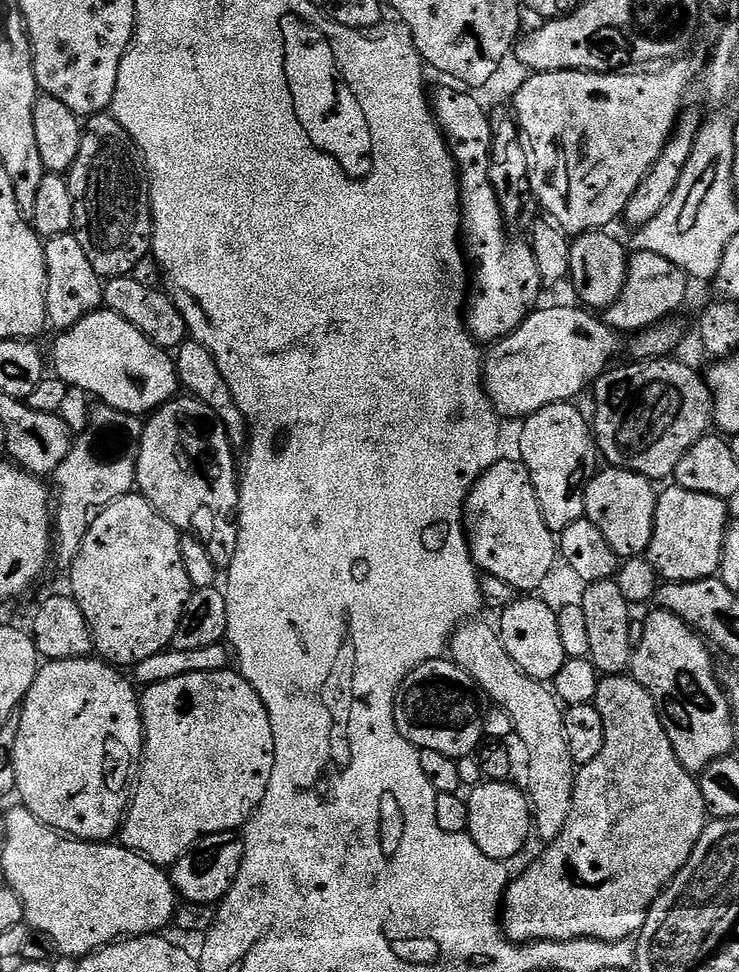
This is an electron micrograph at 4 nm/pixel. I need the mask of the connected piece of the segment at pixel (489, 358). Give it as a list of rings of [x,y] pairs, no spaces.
[[[540,308],[528,313],[527,318],[510,335],[497,340],[487,349],[483,357],[484,390],[496,409],[497,416],[505,421],[523,421],[551,404],[562,404],[575,401],[576,395],[584,387],[591,385],[597,378],[604,375],[613,363],[612,355],[616,352],[617,333],[613,332],[599,315],[576,308]]]

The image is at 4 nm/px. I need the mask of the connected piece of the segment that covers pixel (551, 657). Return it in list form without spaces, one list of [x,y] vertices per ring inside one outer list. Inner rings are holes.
[[[517,598],[499,613],[498,631],[500,641],[510,654],[510,658],[531,680],[541,682],[555,681],[558,670],[562,670],[566,659],[562,650],[562,638],[558,635],[557,609],[551,608],[544,600],[536,598]]]

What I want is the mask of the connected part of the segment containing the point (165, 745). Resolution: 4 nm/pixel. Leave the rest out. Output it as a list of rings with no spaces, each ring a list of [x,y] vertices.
[[[236,670],[223,672],[186,673],[169,681],[149,684],[140,696],[140,717],[144,720],[144,758],[140,761],[140,771],[134,781],[134,791],[124,817],[124,823],[118,833],[118,840],[123,847],[131,852],[139,852],[150,862],[161,866],[171,866],[176,863],[186,850],[193,848],[204,836],[213,836],[219,832],[236,832],[252,819],[256,808],[266,794],[266,786],[270,786],[270,774],[274,774],[274,730],[270,726],[270,718],[262,698],[243,676]]]

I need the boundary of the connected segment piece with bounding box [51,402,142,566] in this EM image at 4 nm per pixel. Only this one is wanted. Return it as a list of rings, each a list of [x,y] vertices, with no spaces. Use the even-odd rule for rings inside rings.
[[[100,402],[88,413],[88,425],[72,441],[68,457],[54,473],[52,543],[54,560],[71,565],[94,518],[110,502],[129,495],[136,488],[136,443],[142,427],[135,415],[120,412]],[[137,420],[137,421],[136,421]]]

